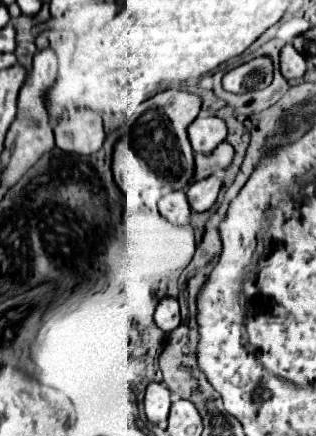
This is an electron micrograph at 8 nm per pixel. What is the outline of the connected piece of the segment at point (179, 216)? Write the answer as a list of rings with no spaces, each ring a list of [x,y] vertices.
[[[173,192],[159,200],[157,204],[163,218],[167,218],[171,224],[185,224],[189,218],[189,204],[185,200],[185,192]]]

